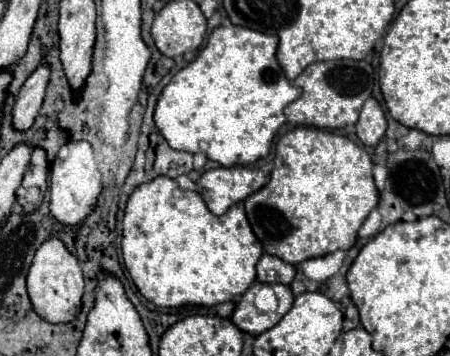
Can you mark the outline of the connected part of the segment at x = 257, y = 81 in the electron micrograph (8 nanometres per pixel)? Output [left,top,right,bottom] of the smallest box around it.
[153,25,301,167]

